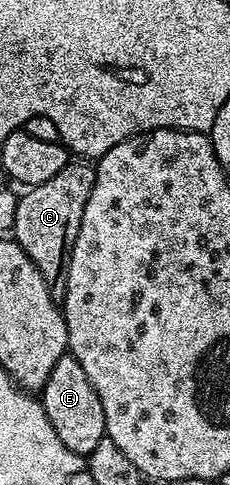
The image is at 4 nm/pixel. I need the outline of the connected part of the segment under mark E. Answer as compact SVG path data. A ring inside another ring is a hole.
M71 354L63 355L59 362L55 362L51 378L47 378L39 399L47 414L47 422L51 422L55 434L59 434L59 442L63 442L63 446L67 446L67 450L71 450L76 456L87 458L91 450L95 450L95 446L106 439L103 402L99 402L95 386L91 386L83 366L79 366L79 362Z

